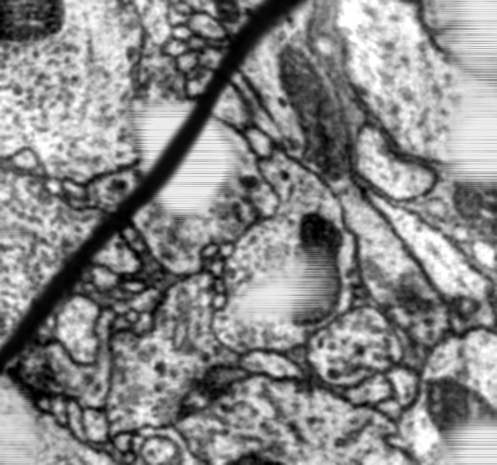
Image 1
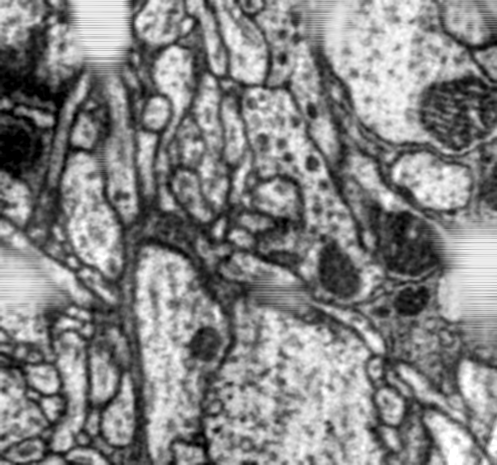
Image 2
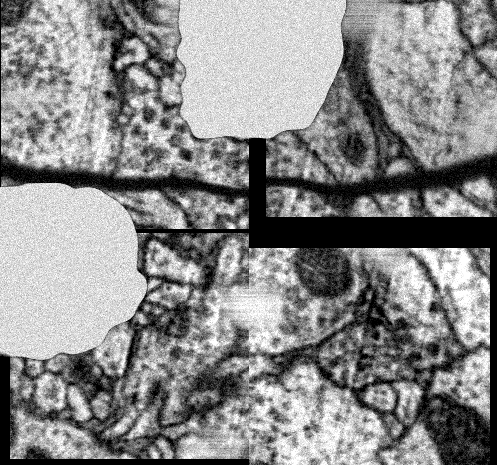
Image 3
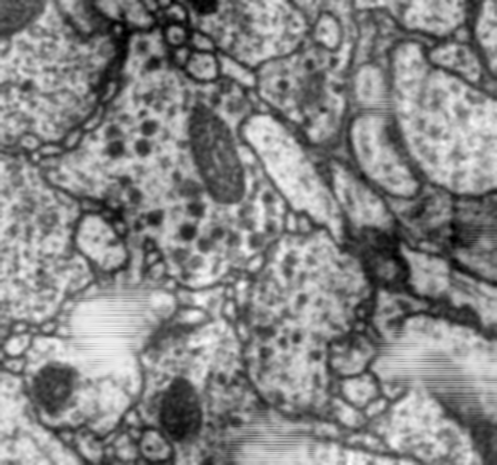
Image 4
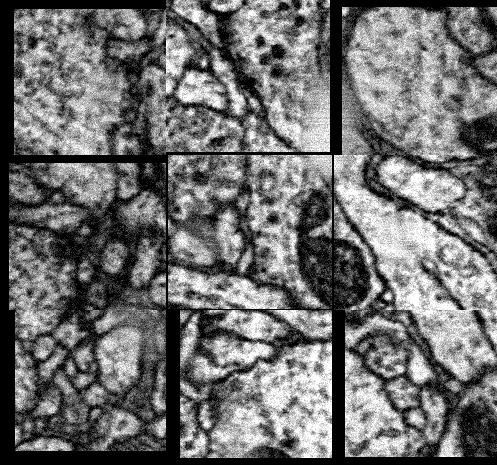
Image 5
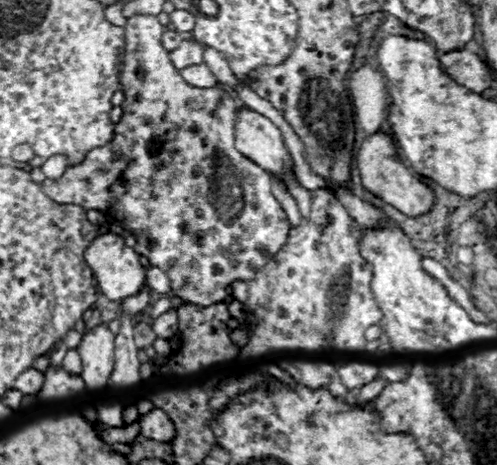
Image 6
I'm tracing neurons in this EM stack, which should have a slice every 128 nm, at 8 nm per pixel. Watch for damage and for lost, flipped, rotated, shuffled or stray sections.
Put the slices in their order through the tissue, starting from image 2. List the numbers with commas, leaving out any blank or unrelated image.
2, 5, 3, 1, 6, 4

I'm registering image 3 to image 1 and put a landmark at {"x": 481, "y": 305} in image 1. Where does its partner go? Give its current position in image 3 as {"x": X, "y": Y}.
{"x": 480, "y": 311}

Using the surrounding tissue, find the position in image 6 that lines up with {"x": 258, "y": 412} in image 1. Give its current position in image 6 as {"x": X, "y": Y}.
{"x": 264, "y": 401}

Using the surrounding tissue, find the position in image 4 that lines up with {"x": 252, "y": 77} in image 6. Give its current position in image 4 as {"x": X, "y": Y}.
{"x": 250, "y": 68}

